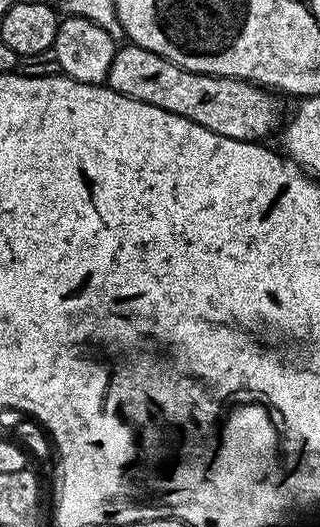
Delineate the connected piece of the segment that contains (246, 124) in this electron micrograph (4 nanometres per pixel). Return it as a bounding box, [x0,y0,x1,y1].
[105,46,283,141]

